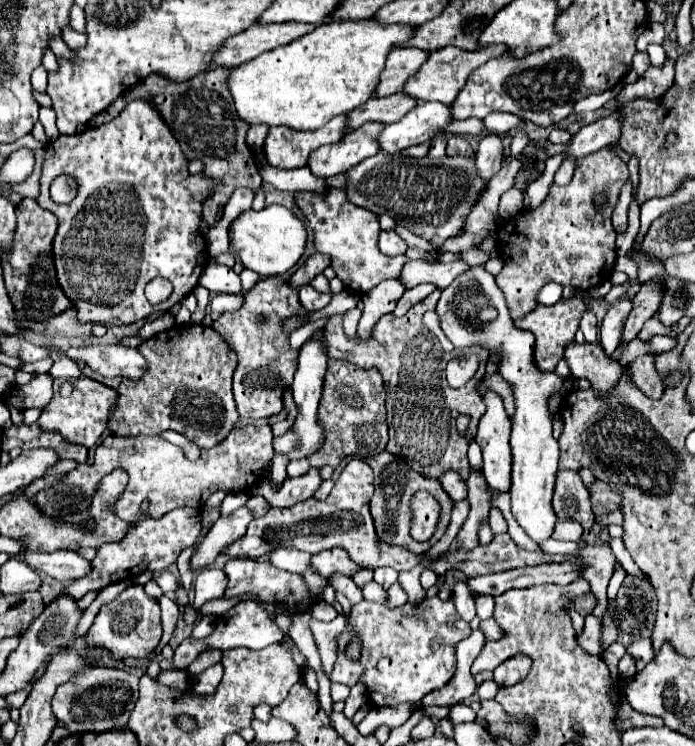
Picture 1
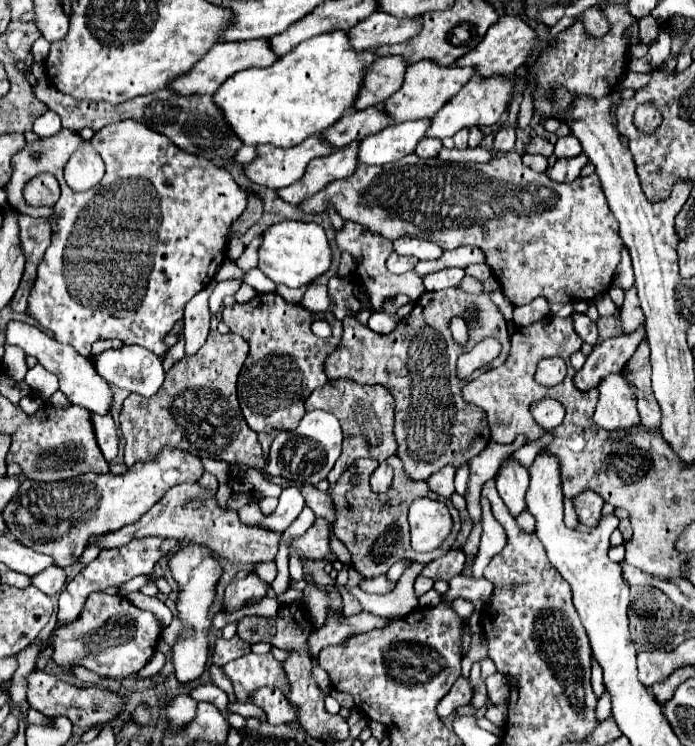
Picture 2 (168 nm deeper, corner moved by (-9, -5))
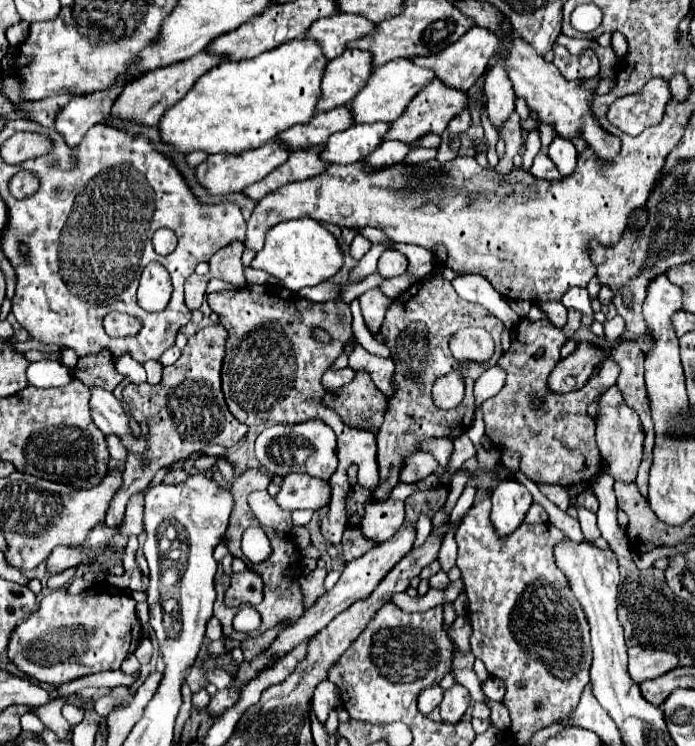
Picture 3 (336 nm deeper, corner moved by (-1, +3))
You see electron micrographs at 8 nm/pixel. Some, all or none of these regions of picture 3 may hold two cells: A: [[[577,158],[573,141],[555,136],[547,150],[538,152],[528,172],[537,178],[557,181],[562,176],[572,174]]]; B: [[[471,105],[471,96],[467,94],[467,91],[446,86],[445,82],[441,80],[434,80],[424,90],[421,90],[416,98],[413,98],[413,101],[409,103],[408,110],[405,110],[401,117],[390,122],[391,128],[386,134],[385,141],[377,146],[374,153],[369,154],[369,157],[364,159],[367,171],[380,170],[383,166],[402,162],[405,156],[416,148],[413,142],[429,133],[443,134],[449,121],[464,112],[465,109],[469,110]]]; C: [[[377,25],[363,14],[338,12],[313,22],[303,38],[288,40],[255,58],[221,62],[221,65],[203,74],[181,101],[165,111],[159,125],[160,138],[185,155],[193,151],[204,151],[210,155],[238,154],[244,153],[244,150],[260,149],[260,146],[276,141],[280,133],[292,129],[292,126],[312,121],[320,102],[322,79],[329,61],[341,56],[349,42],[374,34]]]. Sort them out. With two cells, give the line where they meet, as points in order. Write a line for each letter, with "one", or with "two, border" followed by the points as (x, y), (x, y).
A: two, border (545, 150), (545, 153), (562, 175)
B: two, border (385, 141), (387, 139), (395, 139), (412, 143)
C: two, border (306, 36), (312, 37), (321, 46), (322, 53), (329, 60)

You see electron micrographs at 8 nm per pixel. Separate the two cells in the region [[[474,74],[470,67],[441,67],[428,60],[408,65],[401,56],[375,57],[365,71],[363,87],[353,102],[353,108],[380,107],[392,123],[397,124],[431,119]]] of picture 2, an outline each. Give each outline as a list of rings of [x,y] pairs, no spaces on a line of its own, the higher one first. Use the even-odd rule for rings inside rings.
[[[401,56],[375,57],[365,71],[363,87],[353,102],[354,110],[381,108],[385,99],[401,88],[406,68],[408,64]]]
[[[425,60],[408,65],[405,70],[401,88],[391,94],[382,103],[384,114],[389,115],[392,123],[405,123],[422,119],[431,119],[461,87],[474,76],[470,67],[437,66],[437,63]]]

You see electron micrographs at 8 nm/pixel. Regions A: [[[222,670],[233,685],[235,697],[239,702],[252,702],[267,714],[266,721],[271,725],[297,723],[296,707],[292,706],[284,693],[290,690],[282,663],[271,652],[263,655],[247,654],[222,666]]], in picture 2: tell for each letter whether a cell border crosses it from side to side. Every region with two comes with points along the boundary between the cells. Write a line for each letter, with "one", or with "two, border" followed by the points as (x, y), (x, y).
A: two, border (283, 693), (277, 688), (261, 686), (250, 695), (250, 701)

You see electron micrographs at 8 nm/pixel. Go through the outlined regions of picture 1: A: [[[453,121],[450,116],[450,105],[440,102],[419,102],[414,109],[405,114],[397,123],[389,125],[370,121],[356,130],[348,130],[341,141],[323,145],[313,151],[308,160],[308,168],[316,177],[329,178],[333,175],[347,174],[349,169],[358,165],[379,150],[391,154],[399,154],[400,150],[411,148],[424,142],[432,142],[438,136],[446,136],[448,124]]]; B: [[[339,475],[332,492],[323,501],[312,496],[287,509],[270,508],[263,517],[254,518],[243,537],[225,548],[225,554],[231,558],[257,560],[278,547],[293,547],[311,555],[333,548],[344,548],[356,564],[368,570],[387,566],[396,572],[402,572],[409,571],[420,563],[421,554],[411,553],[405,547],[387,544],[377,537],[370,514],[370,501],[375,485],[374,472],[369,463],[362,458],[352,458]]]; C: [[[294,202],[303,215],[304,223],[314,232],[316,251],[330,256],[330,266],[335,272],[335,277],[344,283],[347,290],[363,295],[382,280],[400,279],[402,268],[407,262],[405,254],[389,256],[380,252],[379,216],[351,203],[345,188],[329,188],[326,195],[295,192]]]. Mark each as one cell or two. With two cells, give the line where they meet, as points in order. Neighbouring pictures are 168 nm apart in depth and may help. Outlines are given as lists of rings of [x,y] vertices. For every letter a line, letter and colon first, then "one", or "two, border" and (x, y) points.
A: two, border (385, 125), (376, 135), (376, 143), (379, 149)
B: one
C: one

